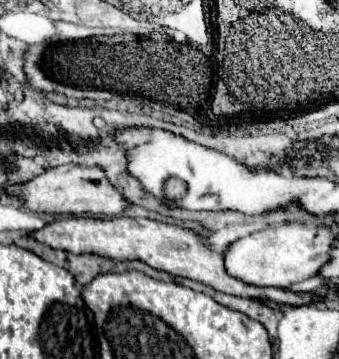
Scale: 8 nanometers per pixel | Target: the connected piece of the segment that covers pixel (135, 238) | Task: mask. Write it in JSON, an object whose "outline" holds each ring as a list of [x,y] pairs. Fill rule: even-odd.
{"outline":[[[69,217],[61,221],[53,221],[39,231],[31,233],[33,239],[39,243],[61,249],[73,255],[95,253],[107,259],[117,261],[143,261],[157,271],[167,271],[175,277],[187,277],[199,283],[205,283],[217,291],[253,297],[253,299],[269,299],[277,305],[305,305],[313,301],[311,295],[297,295],[287,289],[277,287],[255,287],[245,285],[235,277],[229,277],[223,269],[223,255],[215,255],[199,235],[189,229],[181,229],[177,225],[165,225],[151,219],[131,219],[131,217],[113,217],[113,219],[91,219],[91,217]]]}

